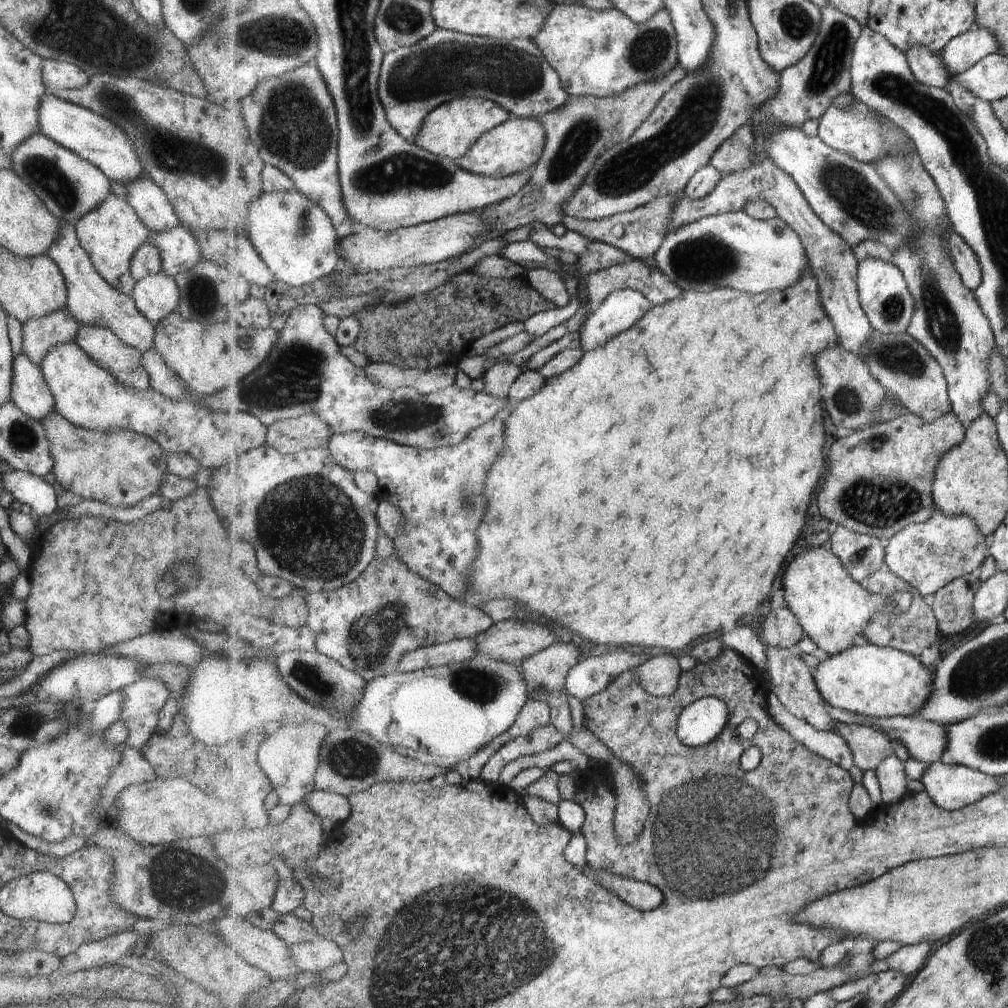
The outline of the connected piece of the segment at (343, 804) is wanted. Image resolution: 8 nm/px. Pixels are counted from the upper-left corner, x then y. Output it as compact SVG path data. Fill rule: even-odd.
M313 790L303 803L318 817L329 818L335 824L345 822L352 813L349 799L337 793Z

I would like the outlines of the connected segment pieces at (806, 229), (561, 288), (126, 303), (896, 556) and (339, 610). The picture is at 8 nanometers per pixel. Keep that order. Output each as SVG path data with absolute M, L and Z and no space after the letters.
M765 155L761 161L747 170L725 174L717 188L705 198L692 201L685 194L679 196L670 230L708 216L744 211L750 202L759 199L769 201L778 210L779 217L798 232L805 247L810 268L820 282L822 303L834 322L839 335L839 344L853 354L859 355L874 334L874 326L870 323L866 311L863 310L858 291L860 262L853 247L840 234L831 230L831 227L828 227L818 214L815 214L795 179L771 157Z
M548 268L533 269L528 271L526 276L544 297L554 302L558 307L563 308L570 303L564 278L557 271Z
M60 222L58 235L47 247L47 255L59 269L66 286L66 310L81 325L97 325L111 330L121 342L136 348L140 353L152 348L154 324L148 321L134 305L130 295L123 294L109 286L94 269L85 249L79 244L74 225Z
M937 508L930 521L917 523L903 529L886 542L886 562L895 576L914 586L921 596L937 594L956 578L976 574L985 557L985 535L974 519L968 515L947 516Z
M398 555L384 561L377 557L367 567L366 572L351 584L336 591L308 592L306 601L309 609L307 625L317 633L318 651L334 658L345 668L360 674L368 681L399 671L406 654L414 650L457 639L476 639L496 623L494 618L485 614L481 608L459 602L437 583L412 571L399 560Z

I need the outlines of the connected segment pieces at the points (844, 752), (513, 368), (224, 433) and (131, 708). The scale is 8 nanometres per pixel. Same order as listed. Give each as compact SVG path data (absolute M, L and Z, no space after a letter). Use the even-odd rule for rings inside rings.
M770 697L769 702L773 718L785 727L785 730L791 732L800 743L848 771L856 766L852 748L839 733L820 732L807 722L797 720L776 698Z
M497 361L481 379L483 382L482 392L499 400L508 399L510 386L518 376L521 376L522 372L522 367L518 367L512 362Z
M74 341L56 344L49 348L38 364L47 388L54 400L54 410L71 424L92 431L107 429L132 430L154 440L165 453L187 453L199 466L221 466L231 458L239 459L243 453L268 442L268 428L251 413L210 411L192 402L172 401L153 389L138 391L119 384L111 373L97 366Z
M145 677L121 688L123 700L118 719L128 728L125 746L139 751L160 726L159 709L170 696L160 678Z

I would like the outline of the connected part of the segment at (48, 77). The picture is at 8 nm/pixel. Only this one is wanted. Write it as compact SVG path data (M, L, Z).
M44 59L40 72L42 83L46 90L78 89L90 79L88 74L71 63Z

